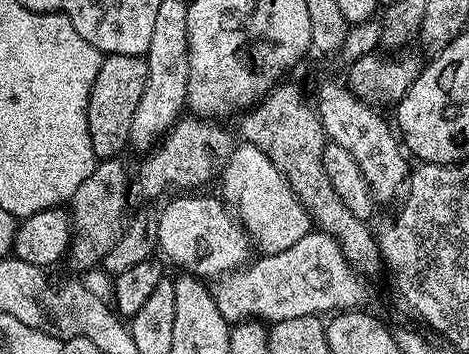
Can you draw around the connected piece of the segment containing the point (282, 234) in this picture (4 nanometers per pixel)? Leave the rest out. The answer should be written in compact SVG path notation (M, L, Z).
M239 143L236 149L234 146L222 168L221 181L222 177L222 200L234 213L235 220L243 226L247 236L251 238L252 246L260 254L285 251L312 232L311 216L305 211L305 207L301 207L297 195L293 195L281 171L277 171L277 167L269 163L269 155L265 155L265 151L257 151L255 145L246 143Z

